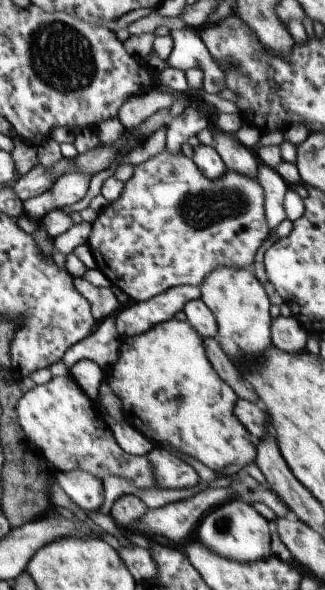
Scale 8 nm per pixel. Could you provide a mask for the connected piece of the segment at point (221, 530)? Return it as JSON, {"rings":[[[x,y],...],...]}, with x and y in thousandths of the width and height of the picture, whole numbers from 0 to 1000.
{"rings":[[[711,844],[643,864],[612,885],[600,907],[640,931],[658,932],[677,944],[705,951],[794,951],[837,939],[828,883],[791,868],[775,854],[735,844]]]}

